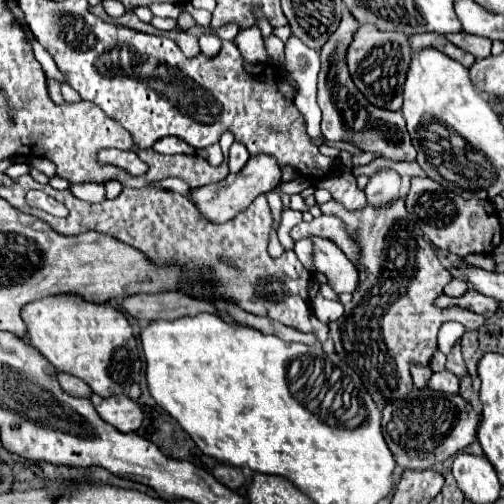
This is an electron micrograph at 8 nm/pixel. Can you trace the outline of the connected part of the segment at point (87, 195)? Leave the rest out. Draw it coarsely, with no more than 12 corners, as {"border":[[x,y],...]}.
{"border":[[73,184],[71,194],[85,202],[105,200],[103,184]]}

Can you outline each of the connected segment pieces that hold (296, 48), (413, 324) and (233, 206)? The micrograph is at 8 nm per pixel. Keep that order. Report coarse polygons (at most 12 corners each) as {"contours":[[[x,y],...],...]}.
{"contours":[[[285,42],[283,74],[297,82],[295,104],[311,138],[321,138],[319,54]],[[405,194],[343,218],[361,244],[359,286],[329,330],[383,406],[411,392],[443,322],[451,274],[415,234]],[[269,154],[221,184],[193,190],[207,220],[227,222],[281,184]]]}

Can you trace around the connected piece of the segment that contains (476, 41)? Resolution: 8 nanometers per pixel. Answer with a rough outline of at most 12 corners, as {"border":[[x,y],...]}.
{"border":[[467,32],[445,36],[477,58],[491,54],[491,40]]}

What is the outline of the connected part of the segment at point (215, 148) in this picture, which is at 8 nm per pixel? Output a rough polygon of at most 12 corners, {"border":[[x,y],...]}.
{"border":[[219,144],[199,150],[197,154],[207,158],[209,164],[219,166],[223,162],[223,152]]}

